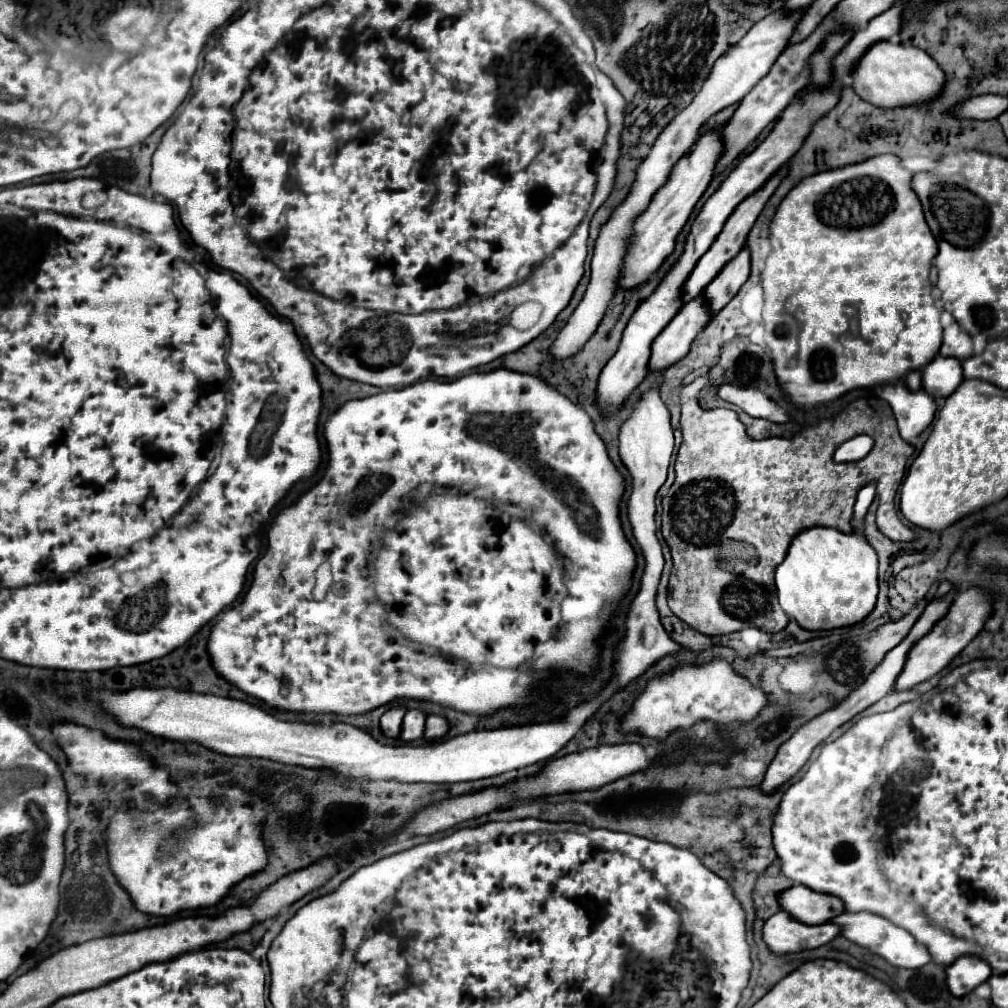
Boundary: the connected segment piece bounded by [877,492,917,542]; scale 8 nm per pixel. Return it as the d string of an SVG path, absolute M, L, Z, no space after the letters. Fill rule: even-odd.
M877 492L877 496L879 496L879 512L877 512L879 530L893 542L911 542L917 538L917 534L899 520L897 510L895 510L895 494L897 492Z

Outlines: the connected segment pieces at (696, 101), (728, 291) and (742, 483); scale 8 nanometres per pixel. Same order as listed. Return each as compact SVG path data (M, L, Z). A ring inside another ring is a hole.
M777 12L769 14L765 20L759 20L745 34L745 38L741 38L741 42L737 42L733 48L729 48L729 52L725 52L717 60L717 64L711 68L709 78L705 80L701 92L657 136L651 152L645 156L645 160L637 168L637 176L635 176L633 188L629 190L627 198L613 210L609 222L603 224L603 228L601 228L601 234L599 234L599 238L595 242L595 250L593 250L589 286L583 294L583 300L579 302L575 312L569 316L567 324L561 328L561 332L557 334L555 342L549 348L549 354L553 360L559 362L559 360L567 360L567 358L575 356L577 352L583 350L585 342L593 336L593 332L597 330L599 322L603 320L605 310L609 308L609 304L619 288L625 254L629 248L629 240L633 238L633 222L637 220L637 216L641 216L649 208L649 202L651 202L653 194L657 192L657 188L665 186L665 182L667 182L673 166L679 162L679 158L685 156L685 152L697 142L701 126L719 110L723 110L735 102L741 102L753 90L753 86L761 80L761 76L765 76L769 72L769 68L775 64L775 60L781 54L781 44L785 44L785 36L789 36L789 28L793 28L793 20L797 20L797 16L789 16L789 20L777 20Z
M743 248L743 252L737 254L737 260L731 260L719 276L705 288L705 304L709 308L709 314L715 316L747 282L749 278L749 250Z
M681 390L681 432L683 432L683 442L681 448L677 452L677 460L675 460L675 482L669 488L667 496L663 498L663 524L661 524L661 534L665 538L665 542L671 548L671 556L673 556L673 568L671 568L671 576L669 576L669 608L673 610L673 614L677 618L681 618L683 622L687 622L691 628L695 628L701 634L707 636L715 636L715 634L729 634L729 632L737 632L743 630L747 626L755 626L761 630L769 630L769 632L779 632L787 626L789 618L787 614L781 610L779 602L777 602L777 594L775 594L775 570L777 566L783 562L787 548L793 540L793 536L805 528L813 528L813 526L829 526L829 528L837 528L841 532L851 532L851 516L853 516L853 504L857 500L857 492L875 480L875 472L889 472L891 468L905 468L907 458L915 452L915 448L911 448L897 430L893 412L889 408L889 404L885 400L879 398L871 398L869 400L855 400L851 402L845 410L841 410L837 416L833 418L823 418L817 424L811 426L803 426L793 438L767 438L767 440L753 440L747 436L745 426L737 420L737 414L731 410L703 410L699 408L697 400L693 398L693 392L689 394L689 390ZM859 434L869 434L871 438L875 438L873 450L861 458L859 462L851 462L851 464L837 464L833 460L835 450L841 446L841 442L847 442L847 438L859 436ZM721 548L729 548L729 560L717 560L717 552L721 552Z

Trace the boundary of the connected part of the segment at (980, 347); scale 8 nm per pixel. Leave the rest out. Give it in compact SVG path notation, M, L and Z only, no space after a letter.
M953 322L951 326L945 328L945 334L943 334L943 346L941 346L941 356L953 356L953 358L959 358L959 360L965 360L969 358L971 354L981 354L987 344L987 338L982 334L976 335L973 341L971 336L959 328L957 322Z

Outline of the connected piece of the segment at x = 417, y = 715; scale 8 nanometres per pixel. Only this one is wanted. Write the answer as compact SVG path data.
M409 710L403 718L401 726L401 740L403 742L415 742L423 736L425 732L425 714L421 710Z

